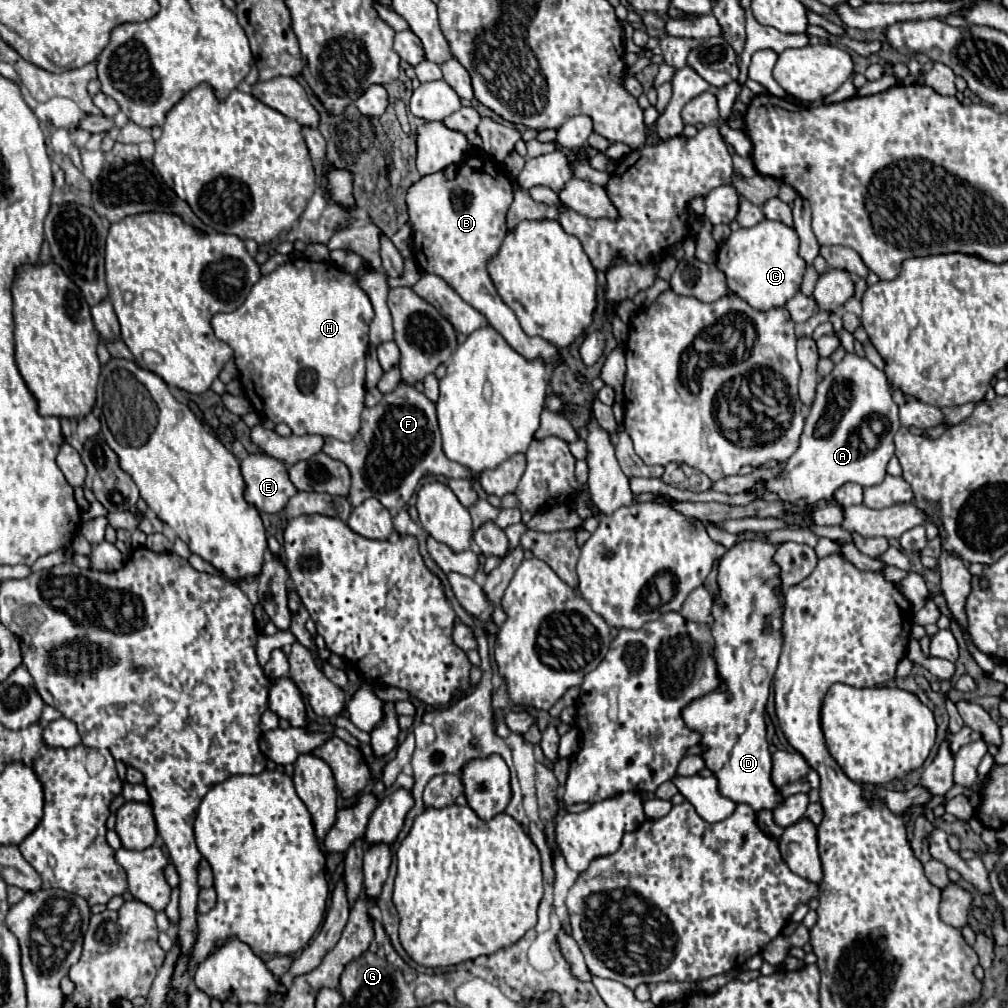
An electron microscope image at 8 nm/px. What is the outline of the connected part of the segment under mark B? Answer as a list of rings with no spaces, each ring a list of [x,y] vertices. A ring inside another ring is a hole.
[[[471,152],[459,166],[453,178],[447,178],[443,170],[437,174],[425,174],[413,182],[407,190],[405,204],[413,230],[413,256],[421,270],[441,276],[461,298],[481,312],[489,326],[493,326],[507,344],[521,356],[533,360],[543,358],[549,364],[559,360],[559,350],[539,336],[527,336],[519,326],[513,310],[497,294],[489,272],[487,260],[497,254],[507,234],[507,212],[513,202],[515,184],[507,170],[493,162],[487,154]]]

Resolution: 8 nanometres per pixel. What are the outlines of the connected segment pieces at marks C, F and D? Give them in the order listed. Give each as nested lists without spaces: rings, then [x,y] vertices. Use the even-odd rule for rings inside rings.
[[[767,218],[757,222],[757,226],[739,228],[731,232],[727,242],[719,244],[717,266],[725,272],[729,290],[741,296],[757,310],[785,306],[785,302],[793,298],[795,292],[799,292],[805,274],[805,260],[799,256],[797,232],[791,226],[785,226],[783,222],[773,222]]]
[[[399,384],[393,392],[385,394],[377,406],[365,408],[361,416],[359,440],[363,442],[363,448],[359,450],[355,448],[355,442],[341,442],[335,438],[325,438],[323,446],[325,454],[349,466],[349,500],[353,506],[359,506],[367,498],[377,498],[391,514],[397,514],[413,496],[417,484],[425,476],[465,478],[471,482],[479,482],[477,478],[473,478],[473,474],[469,474],[469,470],[465,470],[465,466],[445,458],[435,416],[435,404],[413,386]]]
[[[739,540],[735,542],[721,558],[717,568],[717,586],[719,594],[713,596],[713,624],[711,634],[715,638],[713,658],[717,666],[717,674],[721,678],[721,686],[717,690],[695,698],[681,710],[685,724],[695,730],[701,740],[699,744],[705,748],[701,758],[705,768],[713,772],[719,782],[719,792],[733,800],[735,804],[749,804],[757,810],[773,810],[783,798],[771,782],[771,752],[767,742],[767,726],[765,726],[765,704],[769,698],[769,688],[773,674],[777,670],[779,654],[781,654],[781,616],[783,616],[783,592],[781,592],[781,572],[773,562],[773,554],[779,544],[771,544],[767,540]]]

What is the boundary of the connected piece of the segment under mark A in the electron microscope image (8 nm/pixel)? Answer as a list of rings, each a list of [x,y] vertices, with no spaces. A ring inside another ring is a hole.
[[[847,352],[843,360],[835,364],[833,370],[817,384],[815,400],[809,408],[809,416],[805,420],[805,428],[799,438],[799,448],[791,454],[791,458],[785,462],[785,468],[777,476],[763,482],[763,486],[761,482],[755,484],[749,492],[755,496],[761,496],[761,492],[773,492],[781,500],[805,506],[807,502],[815,504],[817,500],[833,500],[833,492],[849,480],[861,486],[881,484],[887,474],[885,466],[895,452],[893,436],[897,434],[899,426],[901,424],[897,416],[897,404],[891,398],[885,374],[879,368],[875,368],[867,358],[855,352]]]

